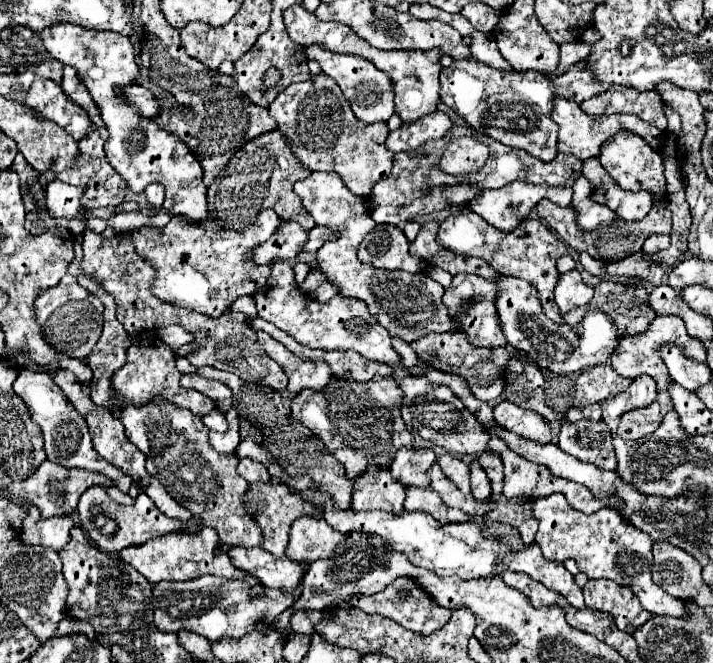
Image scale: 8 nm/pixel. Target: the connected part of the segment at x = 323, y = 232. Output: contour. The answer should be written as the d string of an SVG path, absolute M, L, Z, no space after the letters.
M317 225L317 227L311 229L311 237L309 237L307 245L305 245L305 251L315 253L315 251L321 249L323 243L335 241L335 239L337 239L337 233L335 233L335 231L331 231L329 227L319 227L319 225Z

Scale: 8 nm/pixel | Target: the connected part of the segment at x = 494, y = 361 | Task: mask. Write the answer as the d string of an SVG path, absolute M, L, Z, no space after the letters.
M453 331L453 333L429 333L427 337L421 337L419 341L411 343L413 351L427 363L433 365L439 371L445 373L455 373L463 377L469 385L469 391L485 401L485 403L495 403L503 395L503 375L507 373L507 365L513 357L519 357L521 353L517 349L505 349L505 347L495 347L495 349L485 349L485 347L475 347L469 343L465 333Z

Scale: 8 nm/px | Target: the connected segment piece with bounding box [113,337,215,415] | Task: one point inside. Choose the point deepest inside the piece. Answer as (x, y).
(150, 371)

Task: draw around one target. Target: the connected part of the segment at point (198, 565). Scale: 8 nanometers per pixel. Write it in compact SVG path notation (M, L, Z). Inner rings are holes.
M203 527L199 533L187 533L187 535L169 533L163 537L155 537L143 545L127 547L121 551L121 559L125 563L131 563L151 585L159 581L187 581L187 579L195 579L209 573L209 575L219 575L227 579L247 579L247 583L253 587L253 593L261 593L263 587L259 585L259 581L253 579L249 573L243 573L241 569L235 569L225 551L215 555L217 543L219 543L219 537L215 529Z

